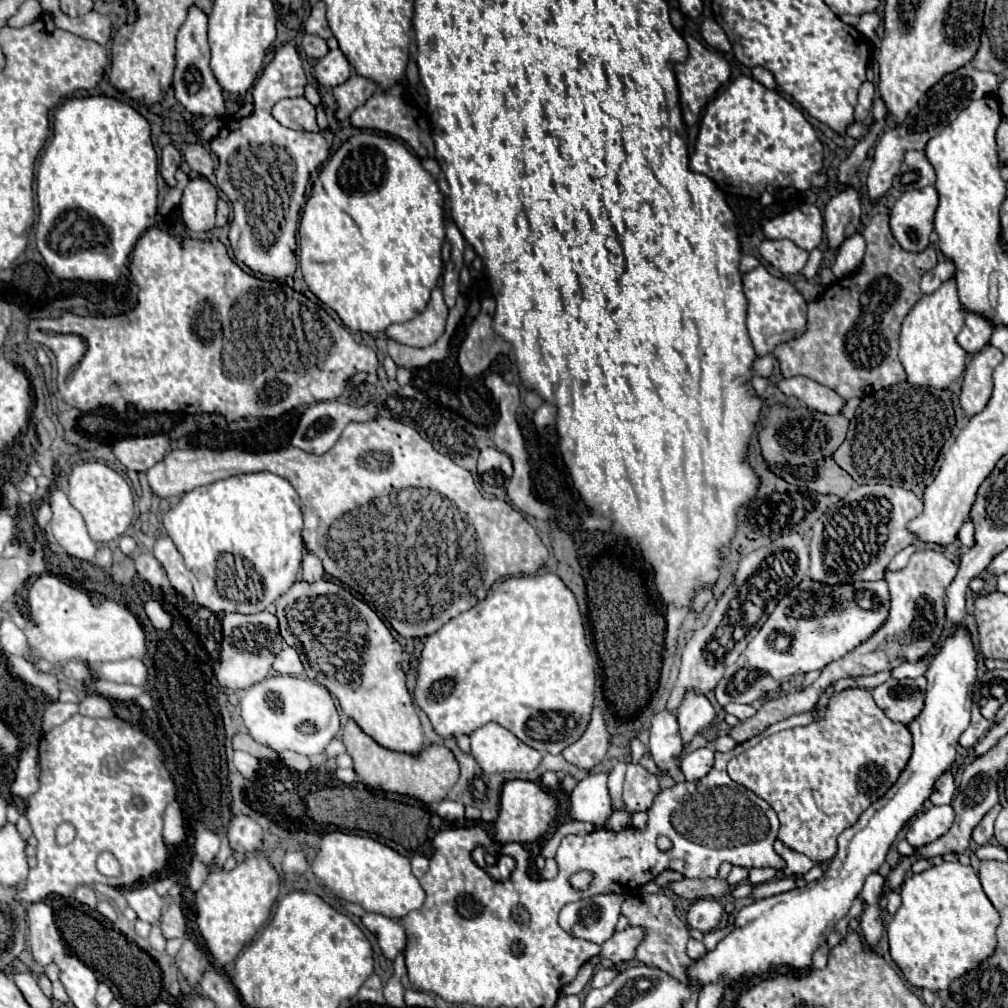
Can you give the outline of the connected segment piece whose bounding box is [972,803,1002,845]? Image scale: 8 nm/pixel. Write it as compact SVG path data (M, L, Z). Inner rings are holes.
M1000 803L998 805L994 805L986 815L984 815L984 819L974 827L974 831L972 831L972 841L976 843L976 845L986 845L990 839L992 839L992 825L994 825L994 819L996 819L996 815L1000 813Z

